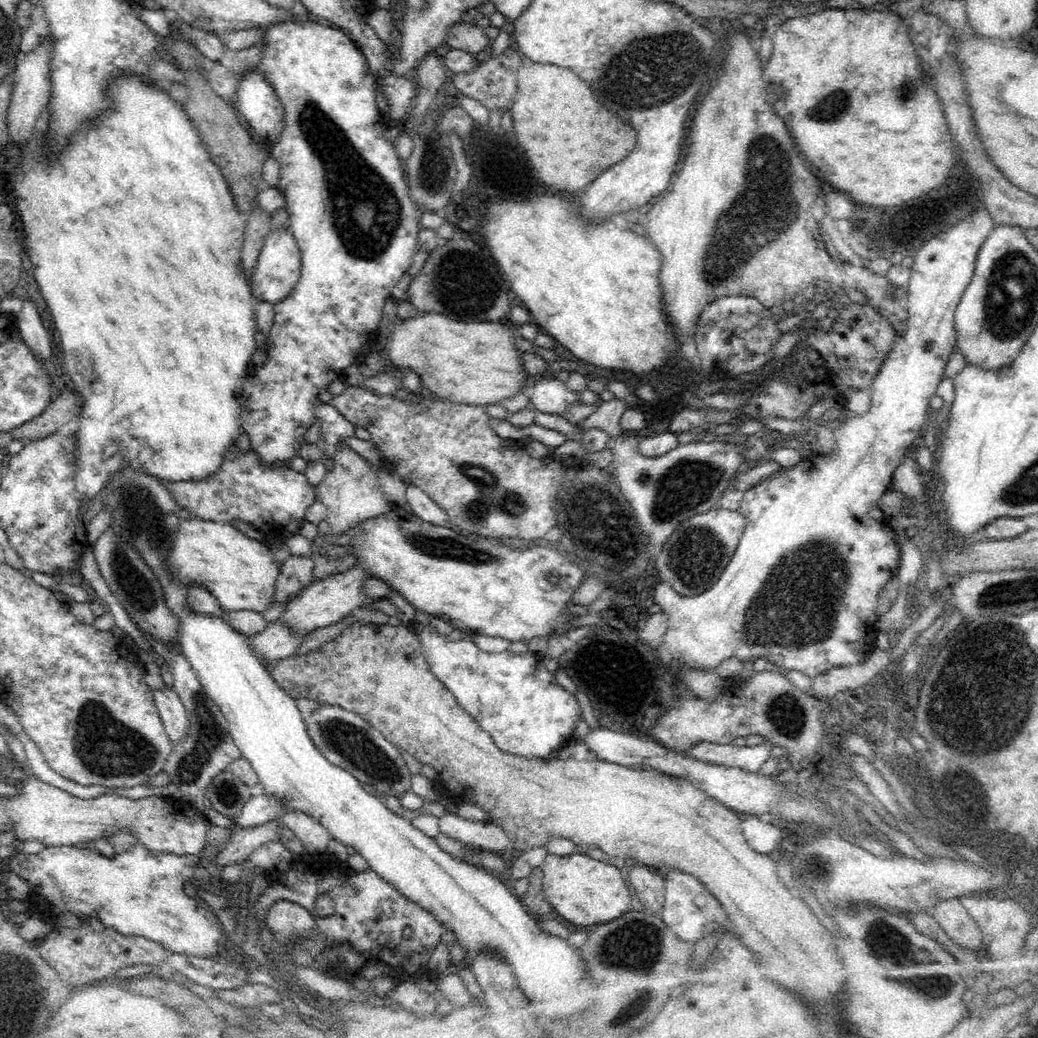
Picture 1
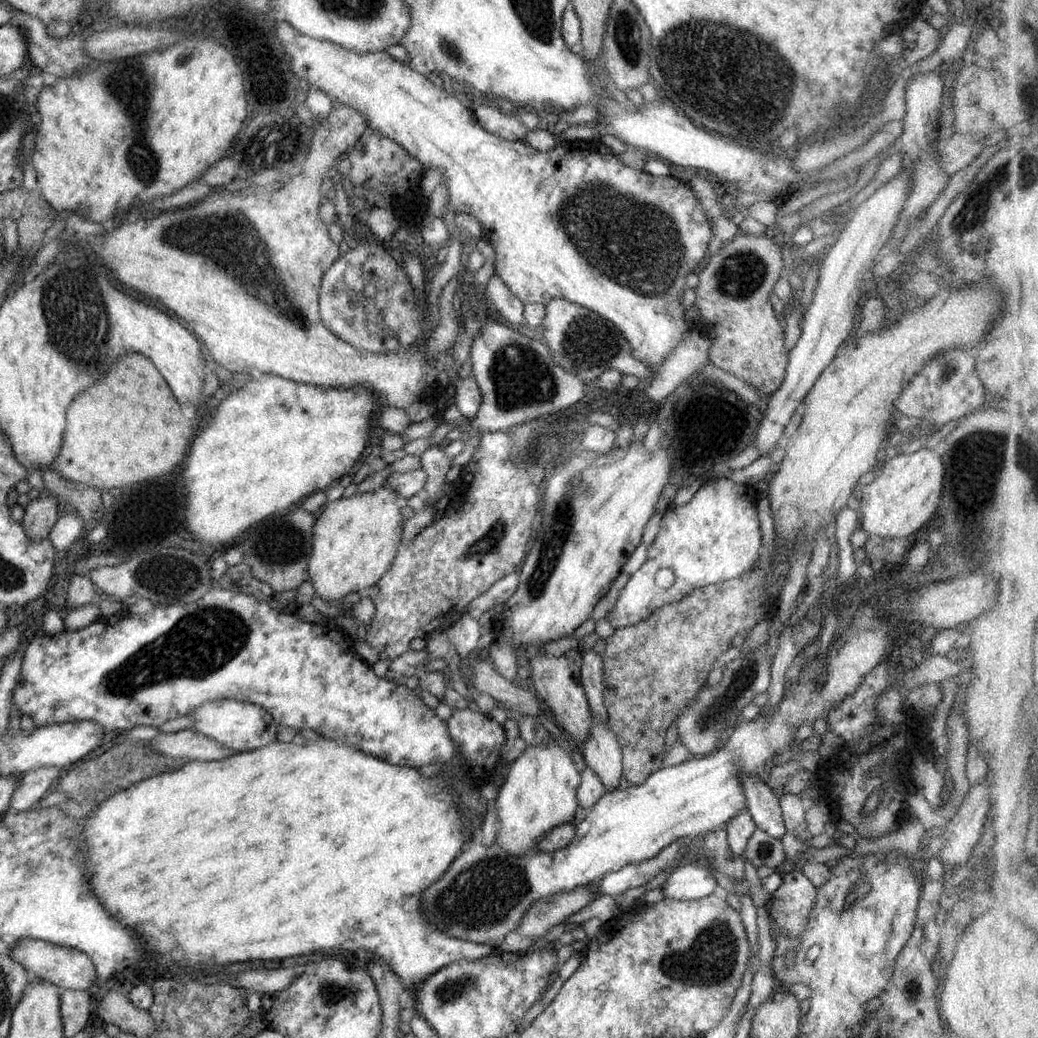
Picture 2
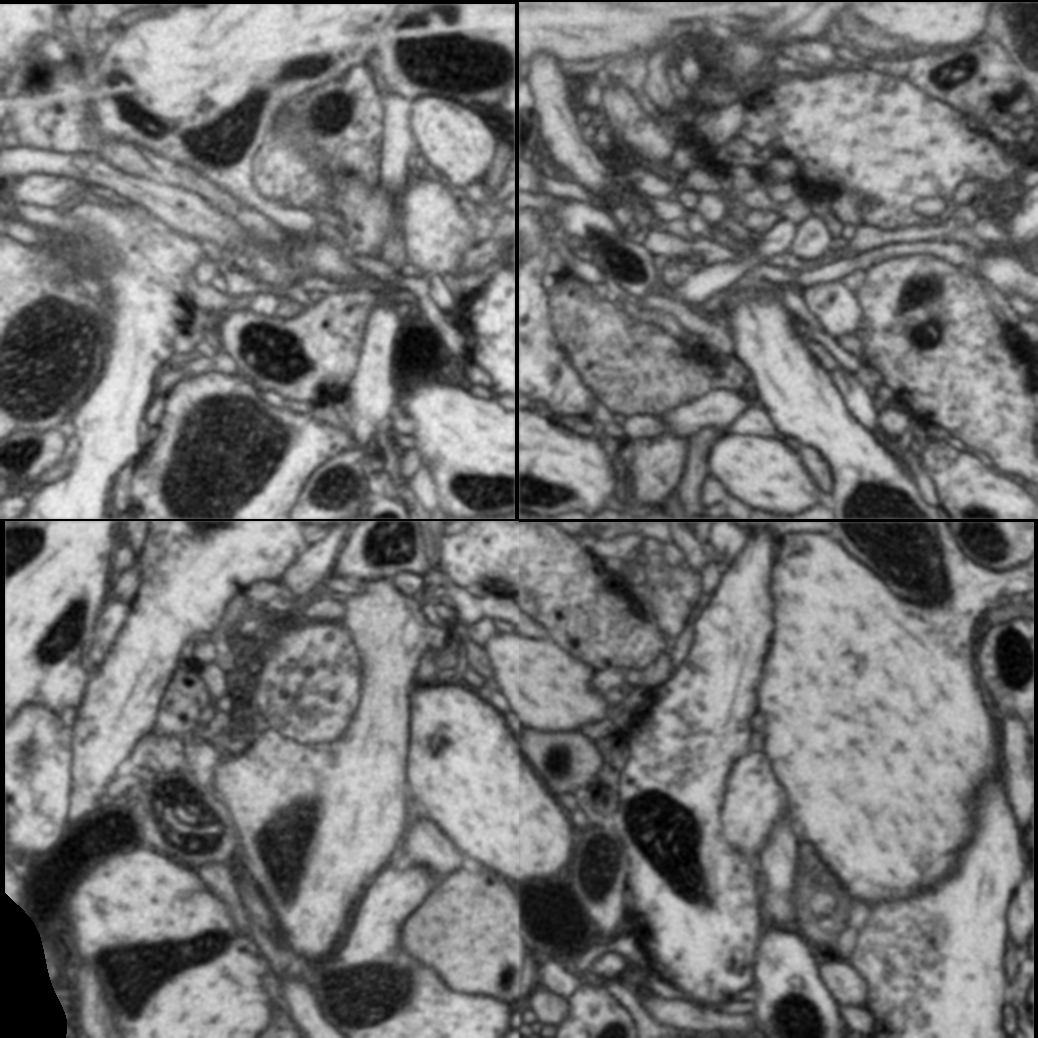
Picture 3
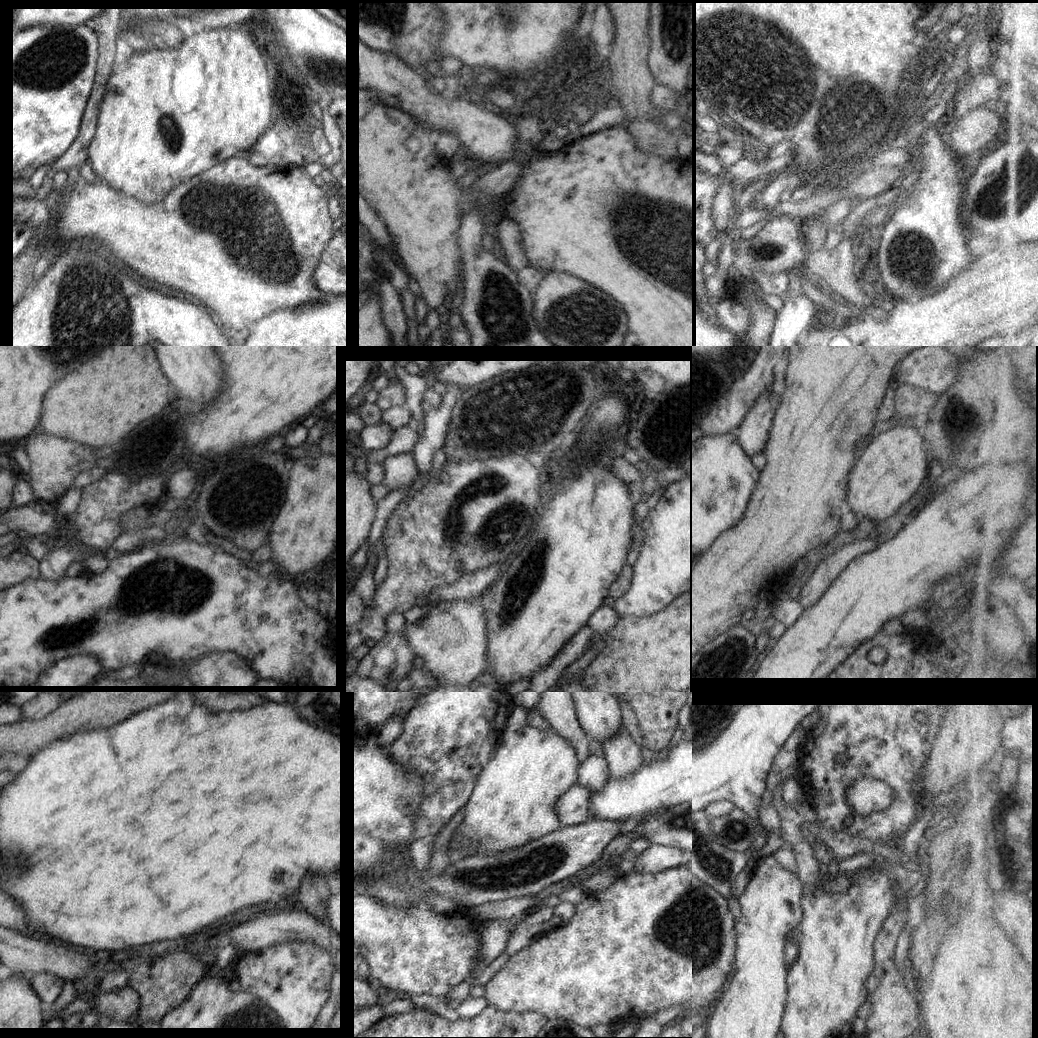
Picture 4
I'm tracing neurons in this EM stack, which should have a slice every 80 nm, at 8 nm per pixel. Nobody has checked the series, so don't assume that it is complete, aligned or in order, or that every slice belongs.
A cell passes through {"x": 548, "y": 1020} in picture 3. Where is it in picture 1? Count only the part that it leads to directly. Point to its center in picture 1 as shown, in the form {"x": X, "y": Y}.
{"x": 469, "y": 39}

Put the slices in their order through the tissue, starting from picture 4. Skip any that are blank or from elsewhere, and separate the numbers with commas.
4, 1, 2, 3

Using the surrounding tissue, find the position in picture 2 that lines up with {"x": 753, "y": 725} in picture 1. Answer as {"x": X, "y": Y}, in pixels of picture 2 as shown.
{"x": 763, "y": 300}

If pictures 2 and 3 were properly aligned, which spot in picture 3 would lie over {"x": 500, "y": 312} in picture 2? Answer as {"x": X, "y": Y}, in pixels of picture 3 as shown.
{"x": 316, "y": 565}

